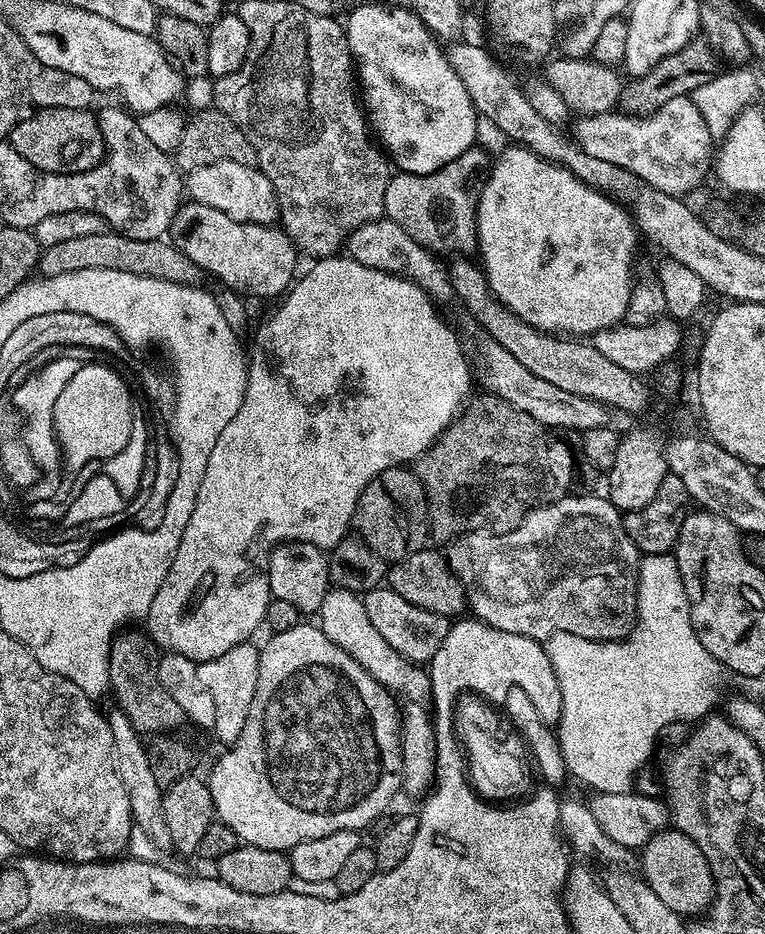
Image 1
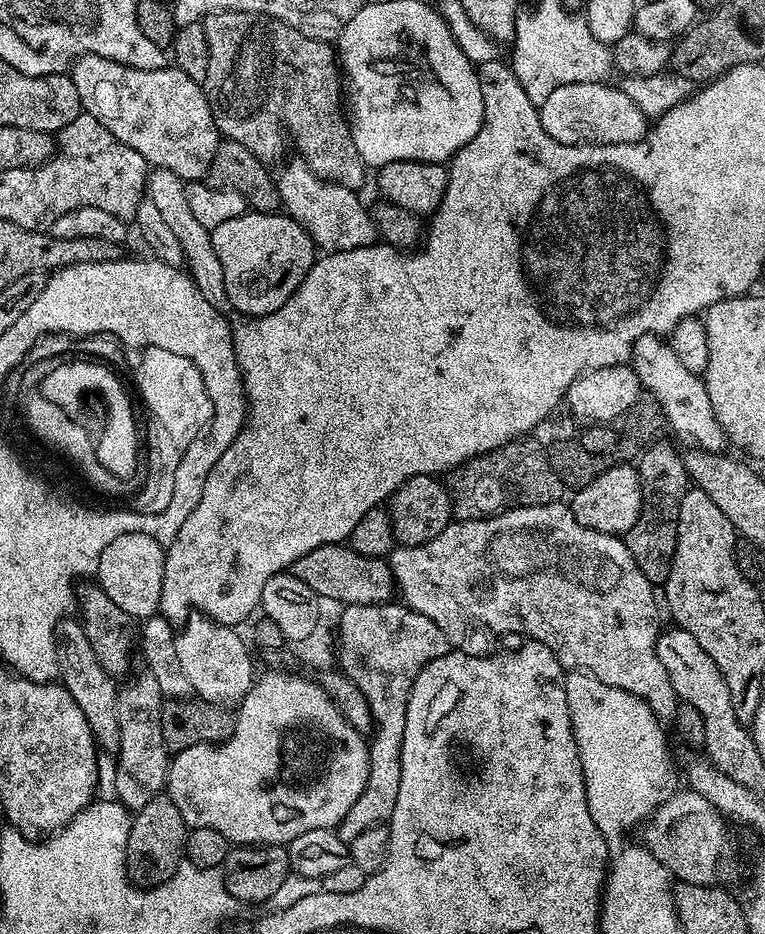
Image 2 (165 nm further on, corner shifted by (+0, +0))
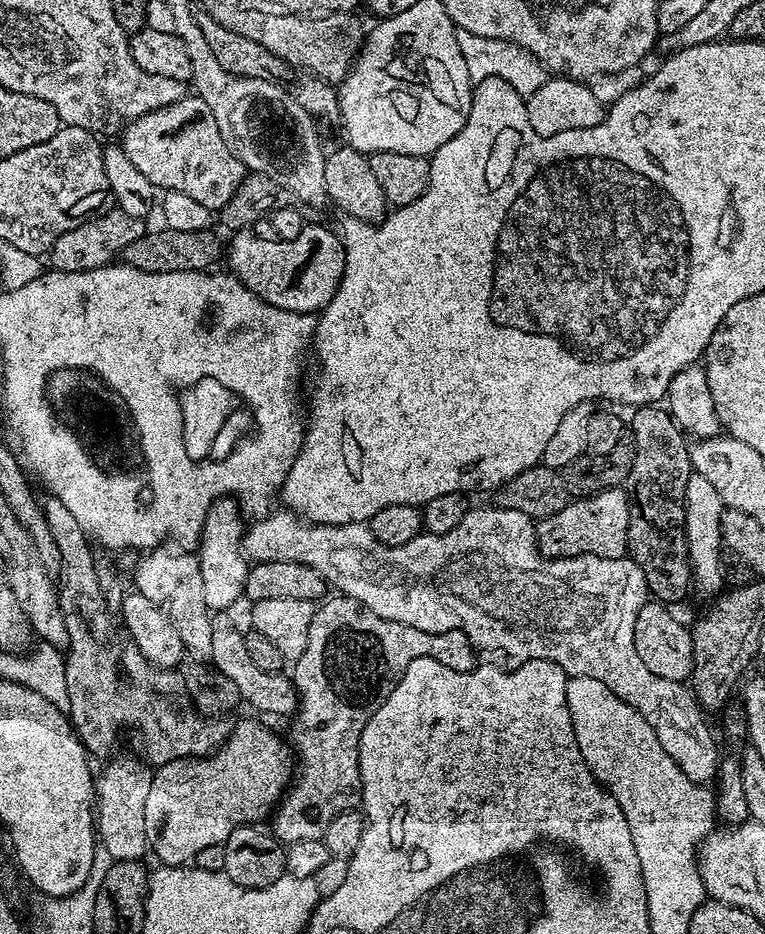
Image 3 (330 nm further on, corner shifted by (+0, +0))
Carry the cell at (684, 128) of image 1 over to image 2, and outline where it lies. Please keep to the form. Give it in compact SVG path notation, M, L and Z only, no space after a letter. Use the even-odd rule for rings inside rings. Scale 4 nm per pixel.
M574 82L550 90L546 102L538 105L542 130L563 144L629 144L641 140L650 127L649 117L634 106L632 99L619 86L612 85L611 88L610 85L608 82Z

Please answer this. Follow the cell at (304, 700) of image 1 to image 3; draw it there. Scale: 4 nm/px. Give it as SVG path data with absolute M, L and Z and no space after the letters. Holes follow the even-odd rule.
M240 720L236 729L233 732L231 729L224 743L211 754L203 758L177 758L159 765L152 772L145 812L147 843L151 851L156 851L159 863L164 866L187 865L195 861L198 850L223 844L230 838L230 834L234 834L236 828L267 821L273 815L294 776L294 756L286 740L285 744L283 738L278 733L271 732L262 721Z

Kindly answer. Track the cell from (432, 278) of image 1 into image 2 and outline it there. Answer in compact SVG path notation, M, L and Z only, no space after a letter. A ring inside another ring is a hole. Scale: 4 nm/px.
M293 158L281 170L280 177L277 180L275 177L274 191L280 196L283 211L308 231L308 235L312 237L312 243L316 245L317 249L323 250L325 253L341 252L342 250L354 250L355 248L377 243L378 233L375 218L368 208L364 209L363 202L356 197L359 195L353 189L347 188L346 186L333 184L330 180L323 180L303 160Z

